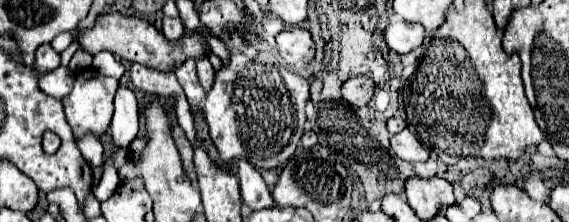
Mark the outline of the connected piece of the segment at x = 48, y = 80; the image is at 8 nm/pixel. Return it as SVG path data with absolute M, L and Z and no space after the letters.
M59 66L49 74L40 77L40 89L58 101L70 95L70 85L74 85L74 77L68 67Z

